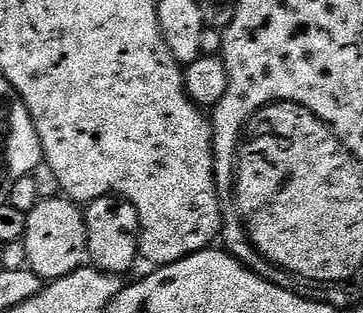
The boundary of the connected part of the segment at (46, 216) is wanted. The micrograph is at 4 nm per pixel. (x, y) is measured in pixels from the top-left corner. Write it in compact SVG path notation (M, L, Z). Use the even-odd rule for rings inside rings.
M42 198L34 205L34 209L26 213L26 229L21 238L26 251L25 267L34 272L44 282L59 280L74 272L80 266L78 252L83 251L85 229L84 216L78 212L69 199Z

